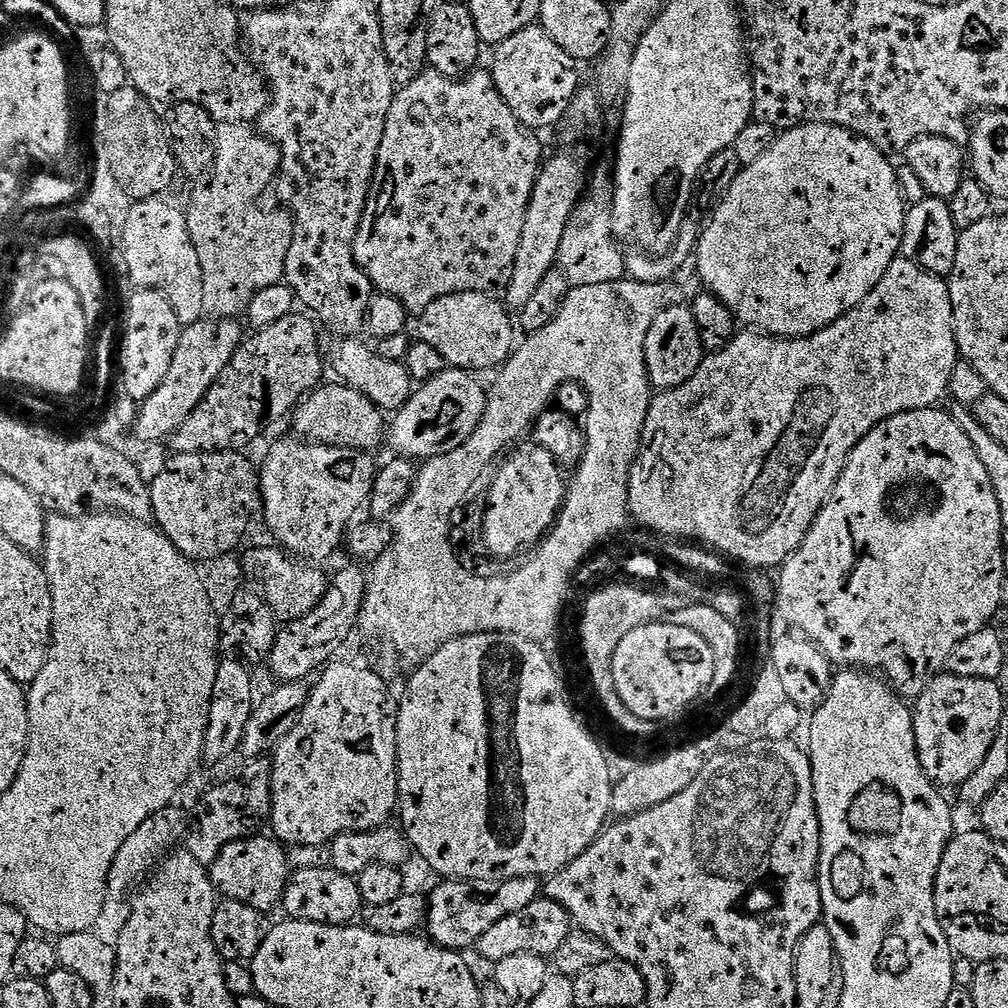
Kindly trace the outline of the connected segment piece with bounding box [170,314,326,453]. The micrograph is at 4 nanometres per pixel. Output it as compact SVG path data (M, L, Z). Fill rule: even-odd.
M303 315L278 318L278 322L253 331L241 343L201 404L171 435L173 453L247 449L247 444L254 443L271 420L288 416L305 397L321 386L325 379L326 356L324 352L320 353L320 336L316 333L318 324L311 315Z

